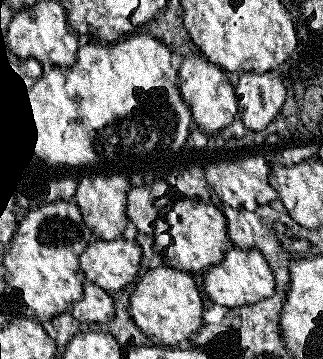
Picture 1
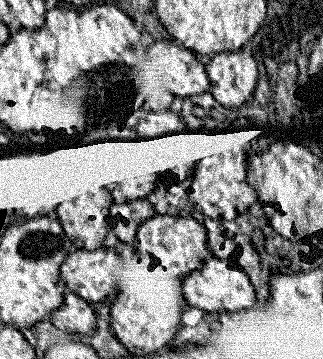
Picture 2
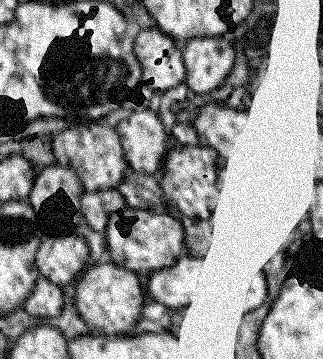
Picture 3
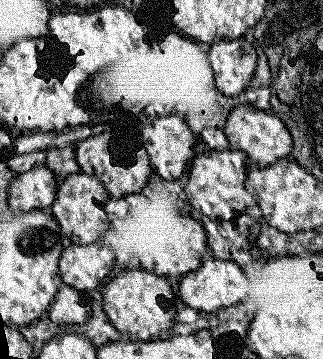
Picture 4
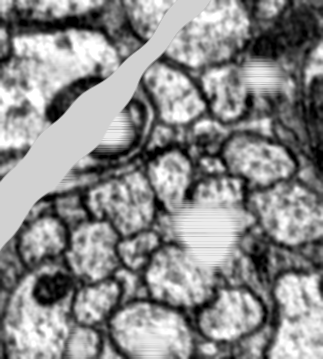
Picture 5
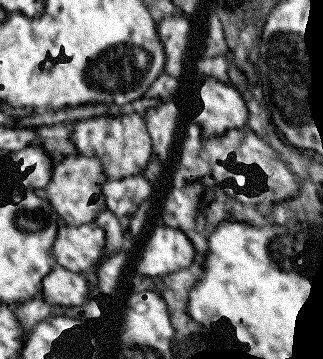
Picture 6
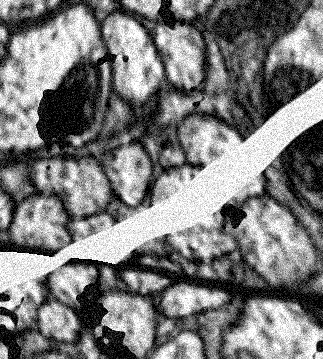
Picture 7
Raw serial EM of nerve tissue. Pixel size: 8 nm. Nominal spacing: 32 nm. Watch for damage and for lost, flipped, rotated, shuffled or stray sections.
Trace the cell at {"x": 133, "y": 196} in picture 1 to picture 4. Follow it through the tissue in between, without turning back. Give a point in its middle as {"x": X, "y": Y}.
{"x": 123, "y": 215}

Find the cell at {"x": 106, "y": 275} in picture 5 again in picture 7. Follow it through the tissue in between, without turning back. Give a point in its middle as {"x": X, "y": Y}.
{"x": 38, "y": 230}

